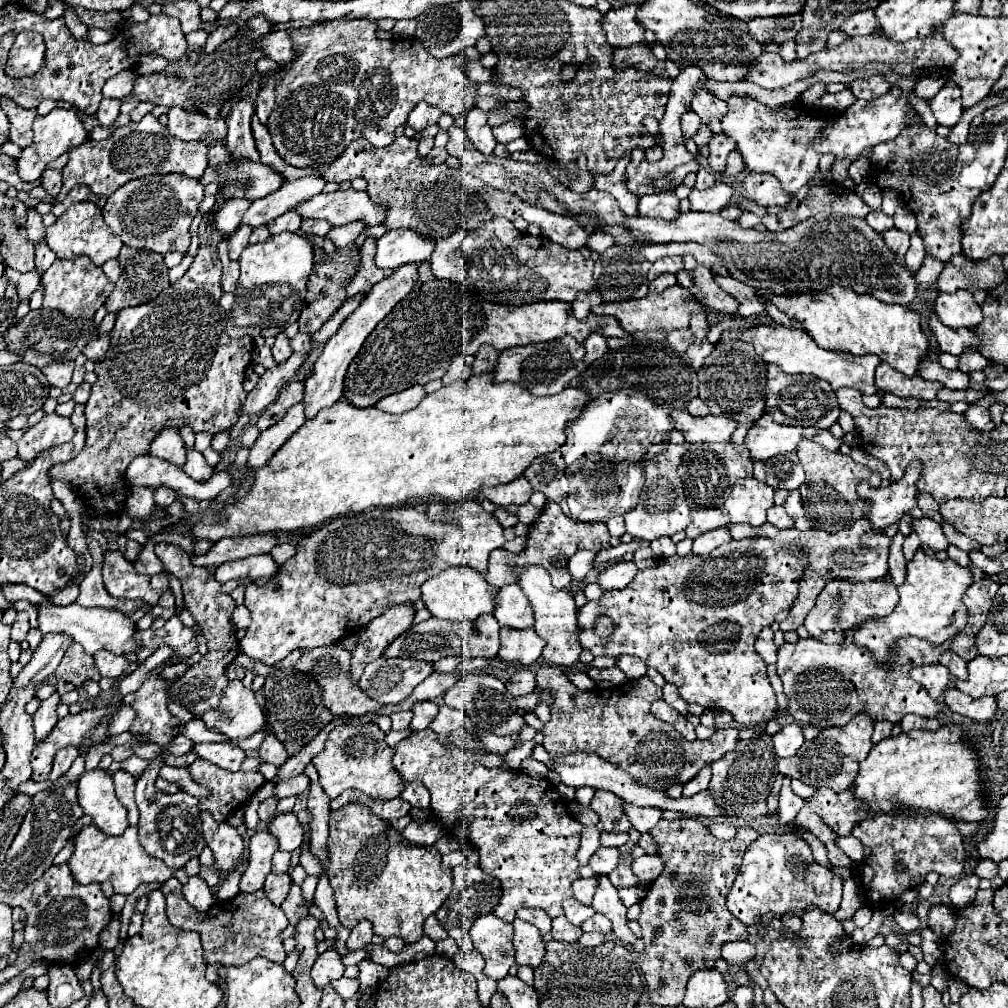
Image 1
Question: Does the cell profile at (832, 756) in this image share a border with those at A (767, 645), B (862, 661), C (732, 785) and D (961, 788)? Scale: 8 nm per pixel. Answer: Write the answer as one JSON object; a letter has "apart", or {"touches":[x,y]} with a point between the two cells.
{"A":"apart","B":{"touches":[849,720]},"C":{"touches":[777,765]},"D":{"touches":[858,766]}}

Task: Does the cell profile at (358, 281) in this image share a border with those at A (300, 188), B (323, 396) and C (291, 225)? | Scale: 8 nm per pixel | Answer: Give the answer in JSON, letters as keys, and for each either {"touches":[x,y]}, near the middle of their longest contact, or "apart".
{"A":"apart","B":{"touches":[379,281]},"C":"apart"}

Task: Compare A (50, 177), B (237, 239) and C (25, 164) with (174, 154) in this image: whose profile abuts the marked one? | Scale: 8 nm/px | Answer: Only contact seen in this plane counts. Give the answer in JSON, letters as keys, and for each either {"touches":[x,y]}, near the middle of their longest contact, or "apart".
{"A":{"touches":[62,181]},"B":"apart","C":{"touches":[77,144]}}

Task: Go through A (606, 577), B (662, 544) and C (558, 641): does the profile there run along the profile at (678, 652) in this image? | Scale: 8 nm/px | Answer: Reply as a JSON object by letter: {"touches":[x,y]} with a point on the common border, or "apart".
{"A":{"touches":[622,587]},"B":{"touches":[668,557]},"C":{"touches":[576,630]}}

